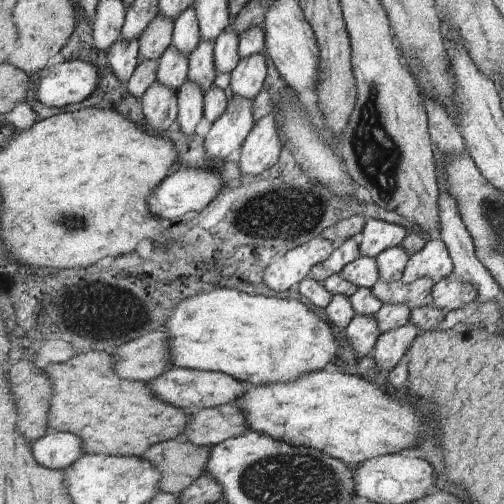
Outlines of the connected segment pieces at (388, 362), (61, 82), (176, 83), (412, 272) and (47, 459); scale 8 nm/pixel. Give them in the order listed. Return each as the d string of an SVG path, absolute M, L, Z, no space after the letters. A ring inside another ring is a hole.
M408 322L396 330L380 333L373 346L371 357L382 370L391 370L404 358L411 343L420 334L418 328Z
M70 60L39 71L37 98L42 104L64 108L78 104L96 90L99 84L96 64L86 60Z
M170 44L159 58L155 82L177 91L186 82L188 71L189 56L180 54L174 44Z
M442 238L430 239L420 252L411 255L402 275L404 284L412 284L418 278L430 278L436 283L453 272L454 262Z
M56 431L36 440L32 444L32 454L36 456L38 464L44 464L46 468L62 470L62 468L70 468L86 452L80 436Z

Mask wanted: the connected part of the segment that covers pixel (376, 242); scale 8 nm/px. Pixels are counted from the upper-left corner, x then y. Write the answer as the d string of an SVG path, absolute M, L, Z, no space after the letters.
M370 218L365 222L362 233L360 254L372 258L383 250L400 245L409 232L400 224L390 224L384 220Z

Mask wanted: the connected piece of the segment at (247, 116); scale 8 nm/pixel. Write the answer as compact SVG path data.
M229 95L224 114L212 123L204 140L208 160L226 162L232 152L243 146L254 127L252 100Z

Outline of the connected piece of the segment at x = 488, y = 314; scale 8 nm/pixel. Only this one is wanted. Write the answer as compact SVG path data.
M472 300L470 304L466 304L464 308L445 312L444 320L440 324L439 329L448 330L456 326L456 324L472 324L478 326L488 320L498 320L500 318L500 308L496 302L484 303L480 300Z

